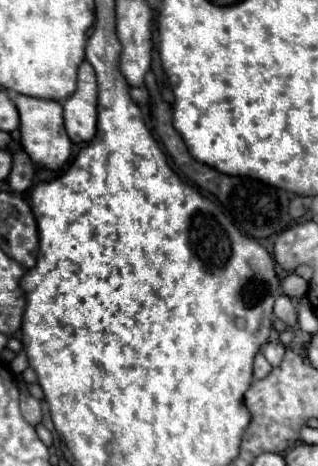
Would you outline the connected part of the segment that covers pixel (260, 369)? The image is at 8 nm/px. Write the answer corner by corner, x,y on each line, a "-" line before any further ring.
259,353
257,357
255,357
255,369
253,369
253,377
255,379
263,379
263,377
267,377
267,373
271,373
271,365
267,363
267,359

